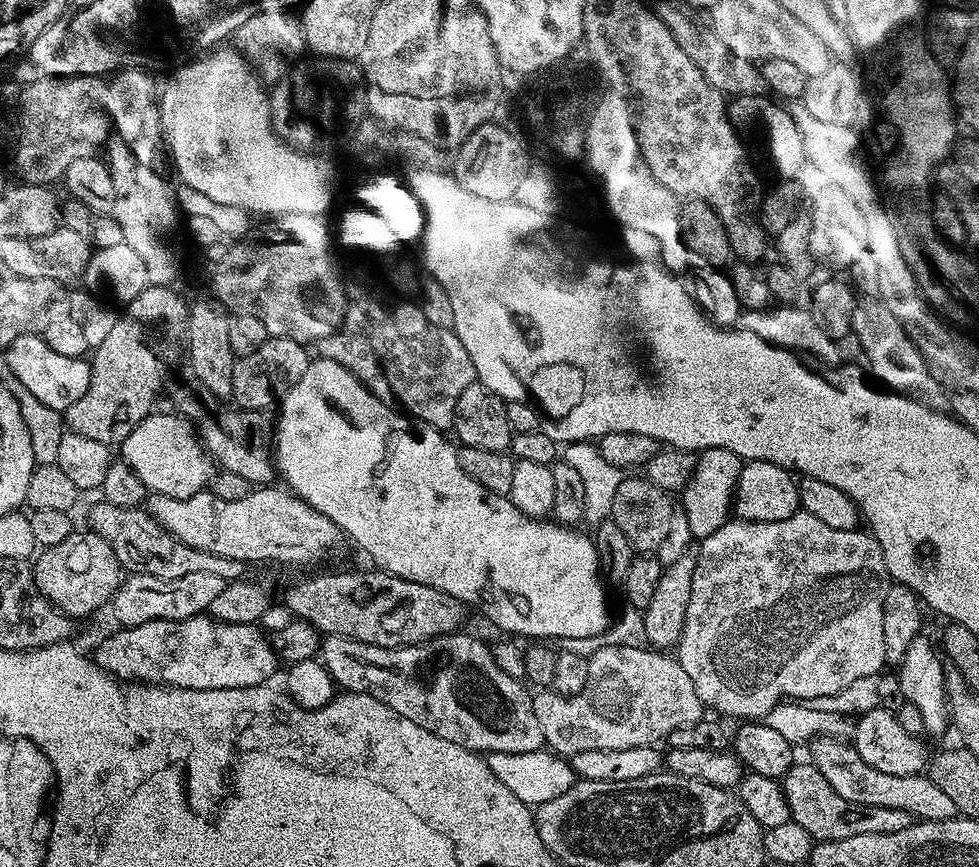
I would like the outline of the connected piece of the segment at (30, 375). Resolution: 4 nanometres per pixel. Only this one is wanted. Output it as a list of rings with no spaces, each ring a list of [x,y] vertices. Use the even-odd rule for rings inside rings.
[[[43,335],[14,338],[14,342],[10,342],[3,355],[10,370],[14,370],[18,382],[22,382],[22,386],[26,386],[26,390],[30,390],[30,394],[34,394],[38,402],[50,406],[50,410],[58,410],[61,414],[74,406],[74,402],[78,402],[78,398],[86,394],[86,386],[90,386],[91,363],[84,358],[65,358],[63,354],[50,350]]]

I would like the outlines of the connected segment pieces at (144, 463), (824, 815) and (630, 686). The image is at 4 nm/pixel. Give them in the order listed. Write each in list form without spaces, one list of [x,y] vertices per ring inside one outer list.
[[[153,411],[118,446],[118,456],[148,487],[149,493],[170,498],[190,498],[205,491],[214,475],[214,461],[200,443],[197,429],[171,411]]]
[[[811,762],[793,763],[792,768],[782,777],[786,802],[790,806],[792,821],[802,830],[806,830],[812,836],[813,841],[841,840],[842,838],[854,838],[854,834],[894,834],[894,830],[906,830],[914,822],[914,818],[906,810],[893,810],[890,806],[866,806],[865,804],[855,804],[846,802],[830,782],[820,773],[816,765]]]
[[[608,645],[587,659],[589,677],[580,693],[561,696],[553,690],[540,690],[532,696],[534,718],[542,726],[545,745],[561,757],[570,758],[582,750],[656,746],[672,731],[689,727],[705,715],[694,682],[667,651]]]

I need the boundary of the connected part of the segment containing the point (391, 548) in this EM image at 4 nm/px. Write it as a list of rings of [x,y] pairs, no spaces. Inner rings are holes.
[[[327,358],[319,359],[313,359],[309,363],[306,374],[302,374],[302,378],[298,378],[298,382],[294,382],[292,389],[285,394],[283,400],[279,401],[280,421],[277,419],[274,424],[276,470],[279,479],[281,481],[284,479],[283,483],[296,496],[340,527],[345,537],[355,547],[357,544],[377,564],[375,567],[383,570],[389,577],[401,576],[402,579],[410,582],[422,582],[426,586],[434,586],[434,590],[442,590],[450,594],[450,598],[458,598],[469,609],[490,618],[490,621],[500,626],[506,634],[516,638],[536,636],[532,638],[540,642],[561,642],[564,639],[594,638],[607,631],[610,617],[608,618],[608,596],[604,593],[606,584],[602,579],[595,543],[589,537],[587,540],[586,537],[579,536],[575,527],[522,514],[508,497],[494,494],[486,490],[486,486],[478,486],[478,482],[474,482],[474,478],[470,478],[466,470],[458,466],[457,445],[451,439],[448,441],[444,437],[447,435],[441,429],[397,410],[387,400],[379,400],[358,377],[350,374],[350,370],[346,370],[346,366],[338,366],[338,362]]]

